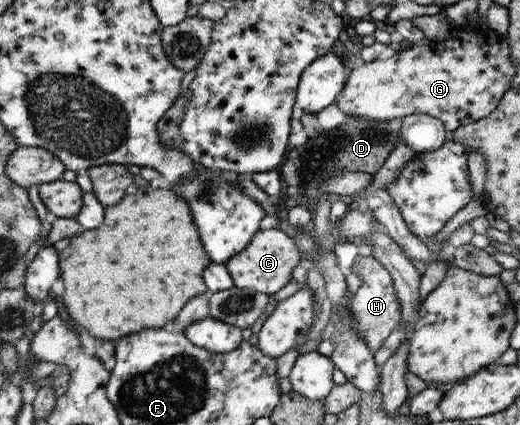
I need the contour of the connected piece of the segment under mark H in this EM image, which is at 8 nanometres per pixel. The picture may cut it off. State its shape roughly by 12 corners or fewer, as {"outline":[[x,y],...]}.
{"outline":[[357,255],[350,310],[375,353],[402,322],[390,272]]}

